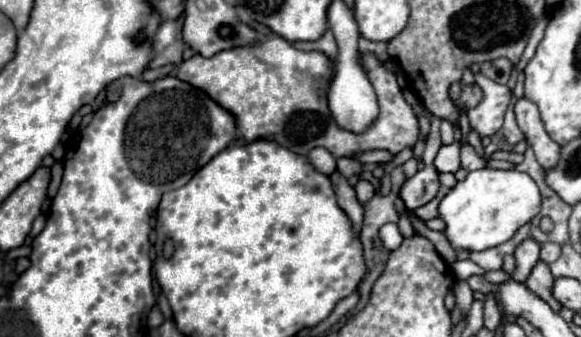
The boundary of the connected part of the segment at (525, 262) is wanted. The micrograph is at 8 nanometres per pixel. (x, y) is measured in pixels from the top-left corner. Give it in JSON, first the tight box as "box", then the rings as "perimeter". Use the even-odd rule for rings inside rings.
{"box":[512,237,540,283],"perimeter":[[[532,237],[524,239],[524,241],[516,247],[516,251],[514,251],[516,271],[514,271],[514,275],[512,275],[512,279],[514,279],[516,283],[524,283],[524,281],[526,281],[528,273],[532,271],[532,267],[536,265],[536,261],[538,261],[538,257],[540,257],[538,253],[540,253],[540,245],[538,245]]]}

